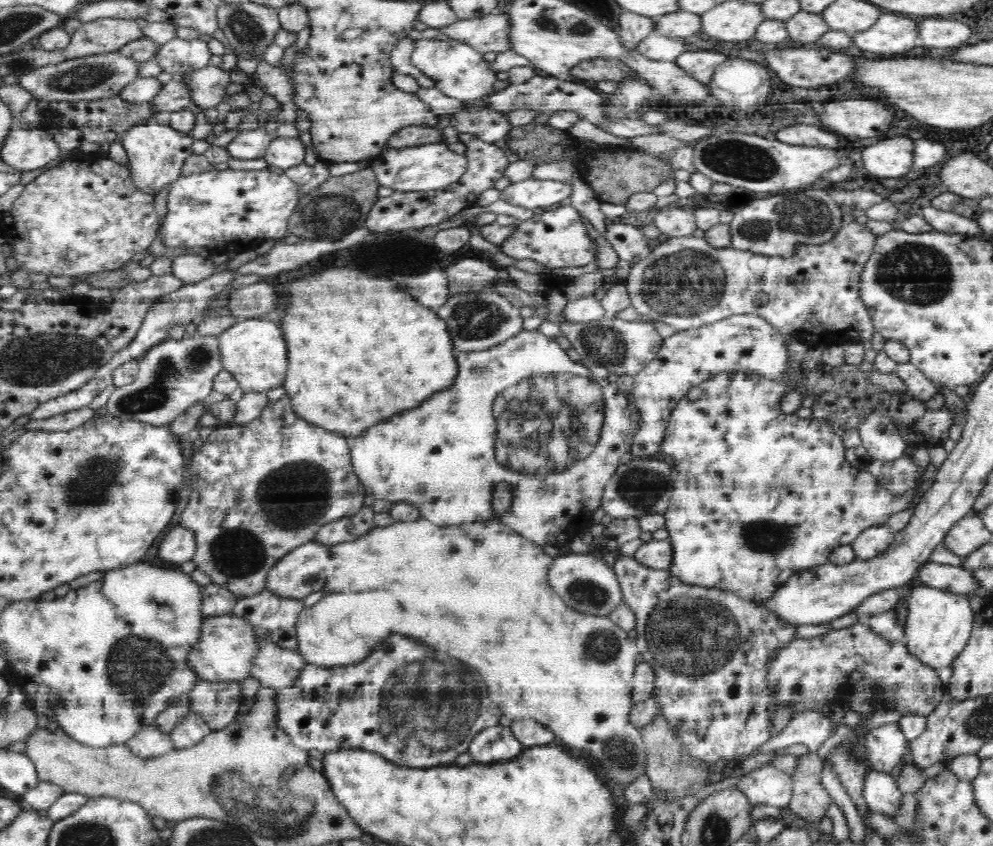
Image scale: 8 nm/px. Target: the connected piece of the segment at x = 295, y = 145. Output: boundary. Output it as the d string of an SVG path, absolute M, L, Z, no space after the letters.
M277 137L269 144L265 160L269 166L288 170L290 166L304 162L306 146L299 137Z

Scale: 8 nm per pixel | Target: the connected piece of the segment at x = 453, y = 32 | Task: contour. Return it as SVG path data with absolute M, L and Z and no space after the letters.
M506 13L486 14L468 20L450 22L444 28L438 28L436 38L450 38L467 44L485 56L494 56L512 50L508 41L510 17Z

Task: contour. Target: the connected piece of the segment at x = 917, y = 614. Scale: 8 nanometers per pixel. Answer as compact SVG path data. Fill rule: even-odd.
M920 584L918 588L914 588L908 598L908 620L906 620L906 628L903 630L903 640L908 652L918 658L920 662L937 670L945 666L950 667L953 660L958 657L958 654L961 654L968 644L970 634L973 632L975 615L969 600L970 597L966 595L954 594L928 585Z

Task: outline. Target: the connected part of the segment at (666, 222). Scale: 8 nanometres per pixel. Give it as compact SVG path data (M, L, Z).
M662 207L654 212L654 225L668 240L699 234L694 213L689 207Z

